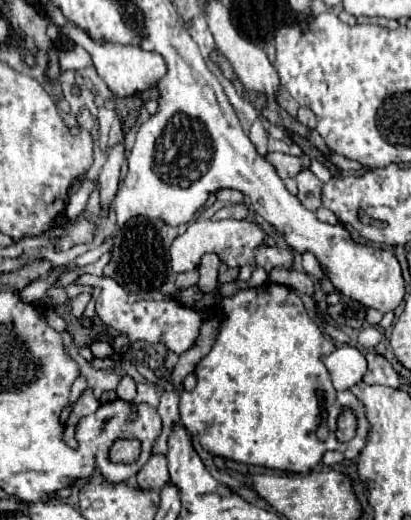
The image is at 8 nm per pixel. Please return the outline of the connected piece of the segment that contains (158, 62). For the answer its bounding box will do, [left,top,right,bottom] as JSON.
[46,24,167,97]

